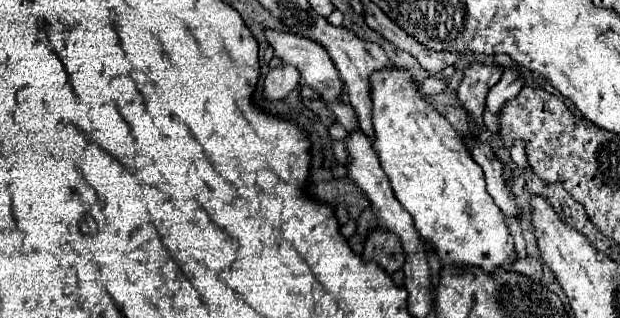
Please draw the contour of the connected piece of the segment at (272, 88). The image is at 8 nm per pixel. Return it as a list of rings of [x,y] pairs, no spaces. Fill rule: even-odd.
[[[279,65],[269,71],[265,79],[265,97],[269,101],[285,99],[297,85],[299,85],[301,73],[293,65]]]

